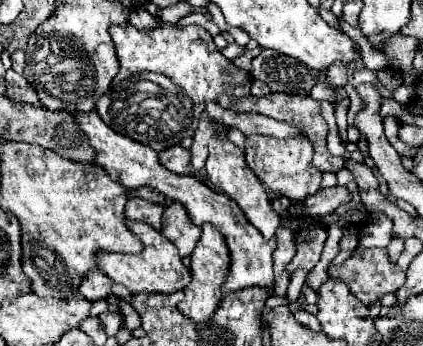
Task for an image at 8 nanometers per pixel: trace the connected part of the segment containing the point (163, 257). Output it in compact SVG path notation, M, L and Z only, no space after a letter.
M128 221L128 229L142 241L142 245L144 245L142 253L140 255L120 255L120 253L100 251L100 255L96 257L96 267L104 275L108 275L114 283L124 285L130 293L152 291L152 293L170 295L174 291L184 289L192 281L192 275L184 267L176 247L172 247L172 243L168 243L168 239L164 239L156 229L152 229L144 221Z

